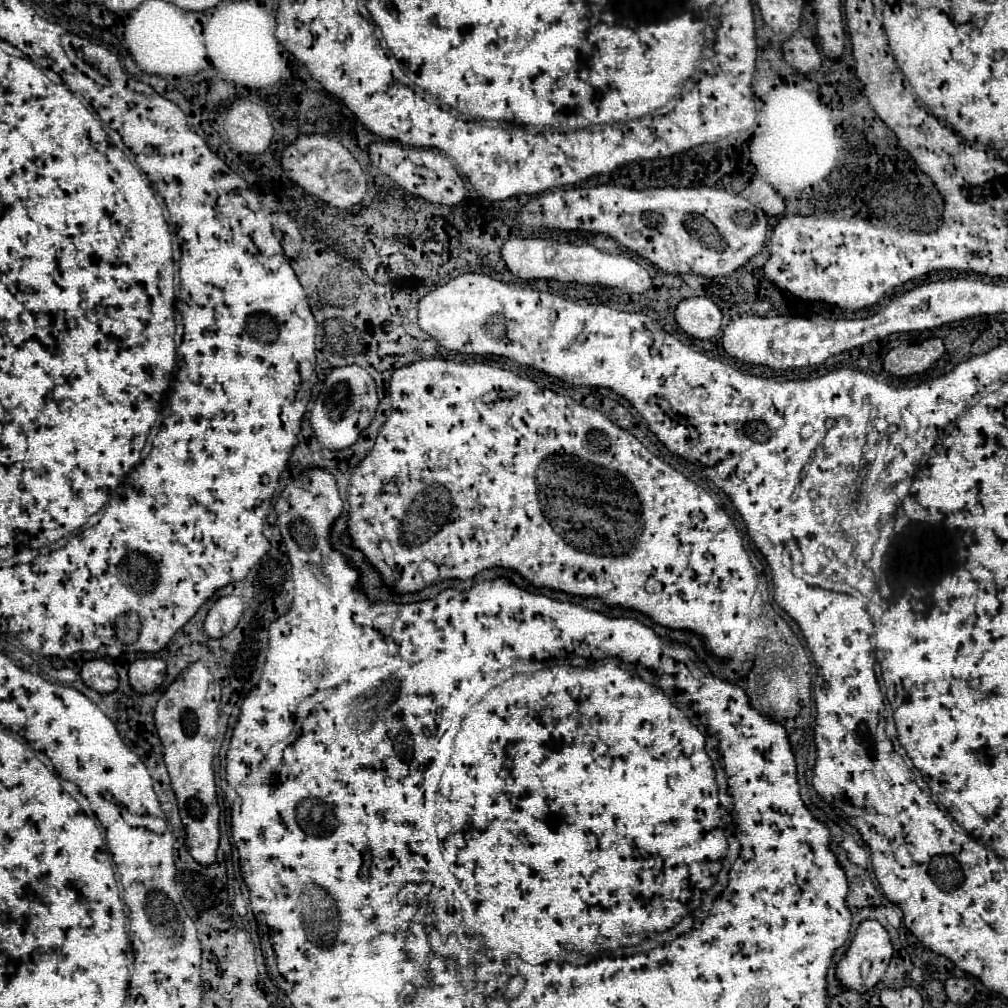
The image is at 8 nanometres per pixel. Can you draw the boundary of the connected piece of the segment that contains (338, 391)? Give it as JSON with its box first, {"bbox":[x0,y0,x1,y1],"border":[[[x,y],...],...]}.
{"bbox":[310,364,378,450],"border":[[[350,364],[350,366],[332,368],[324,380],[322,390],[326,392],[318,394],[310,412],[312,428],[324,448],[334,448],[334,450],[348,448],[360,438],[360,432],[370,424],[370,420],[376,414],[378,408],[376,384],[362,366]]]}

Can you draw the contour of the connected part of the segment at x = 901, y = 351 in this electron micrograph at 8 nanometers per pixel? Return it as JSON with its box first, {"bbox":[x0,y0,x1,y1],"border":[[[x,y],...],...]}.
{"bbox":[884,338,944,376],"border":[[[940,338],[924,340],[914,346],[898,346],[890,350],[884,358],[884,368],[896,376],[908,376],[916,372],[924,372],[944,354],[944,344]]]}

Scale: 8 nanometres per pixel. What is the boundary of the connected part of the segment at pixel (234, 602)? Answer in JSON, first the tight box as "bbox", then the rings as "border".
{"bbox":[204,596,242,638],"border":[[[222,596],[218,598],[204,622],[204,630],[208,632],[208,636],[212,638],[220,638],[224,634],[228,634],[240,620],[242,616],[242,600],[238,596]]]}

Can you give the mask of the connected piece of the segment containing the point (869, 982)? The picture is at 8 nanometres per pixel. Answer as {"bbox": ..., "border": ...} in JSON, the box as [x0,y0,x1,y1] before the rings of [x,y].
{"bbox":[836,920,894,992],"border":[[[864,920],[856,926],[856,932],[846,950],[846,956],[836,966],[836,978],[848,990],[858,990],[858,992],[872,990],[884,976],[893,954],[894,948],[886,928],[878,920]]]}

